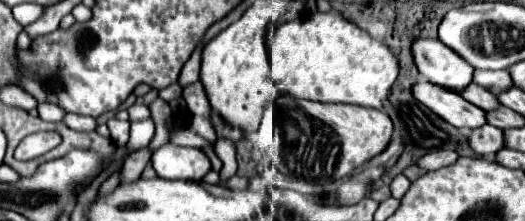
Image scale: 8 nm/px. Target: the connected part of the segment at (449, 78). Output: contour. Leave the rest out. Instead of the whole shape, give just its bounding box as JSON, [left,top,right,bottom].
[412,40,474,92]

